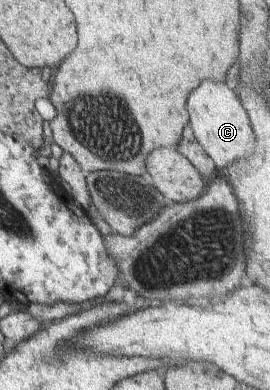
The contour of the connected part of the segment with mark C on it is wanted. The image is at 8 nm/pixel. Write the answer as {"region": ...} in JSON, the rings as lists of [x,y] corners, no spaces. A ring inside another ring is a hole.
{"region":[[[203,81],[189,97],[187,111],[190,115],[190,125],[196,140],[205,153],[216,163],[218,171],[226,172],[227,166],[243,159],[253,149],[253,131],[247,119],[245,109],[241,107],[235,93],[225,83]]]}

